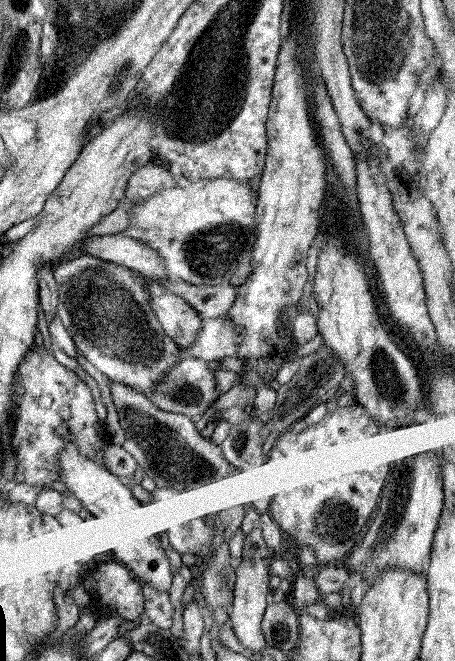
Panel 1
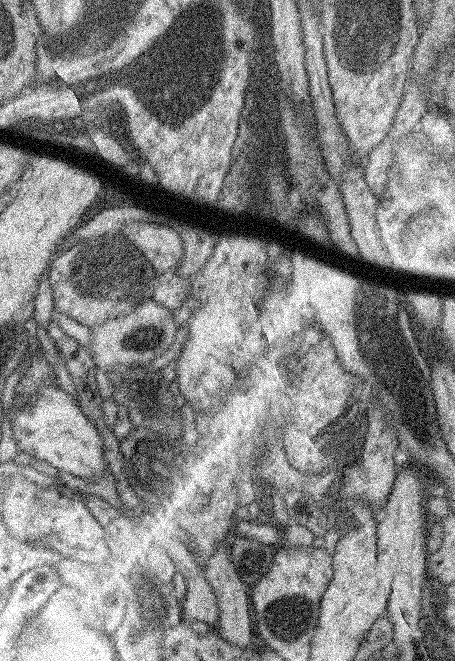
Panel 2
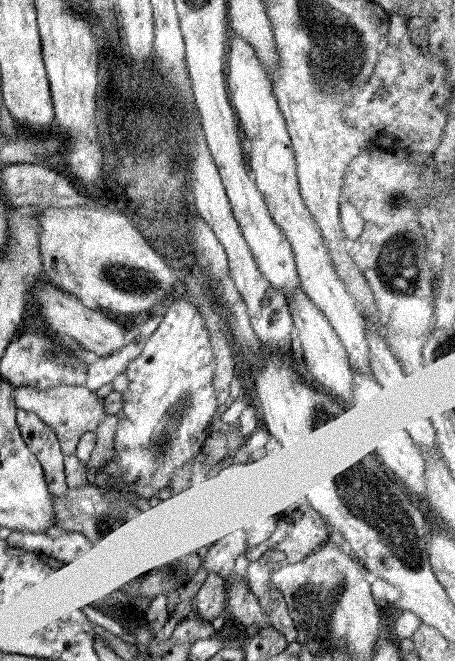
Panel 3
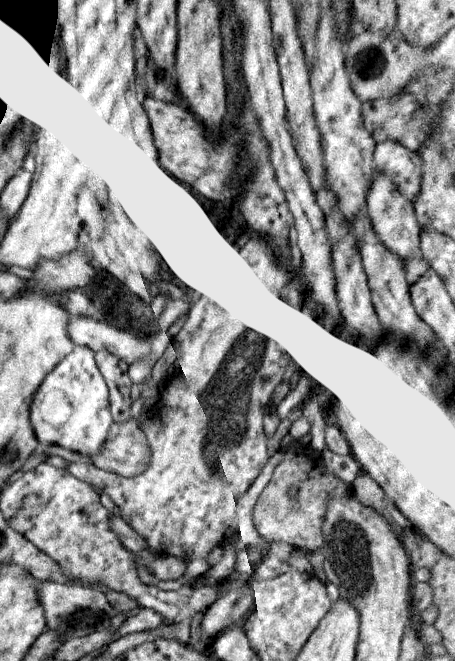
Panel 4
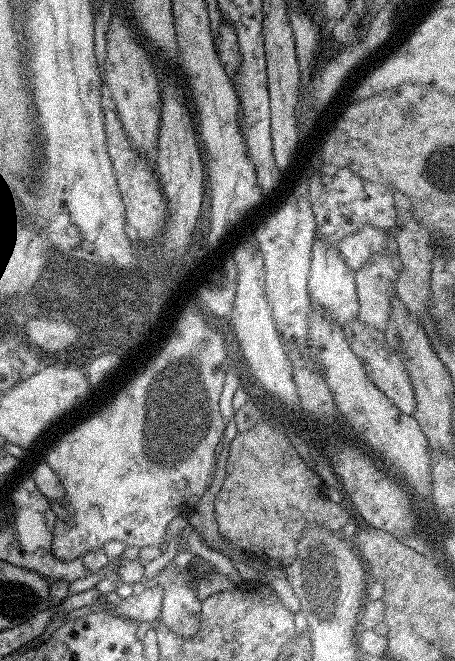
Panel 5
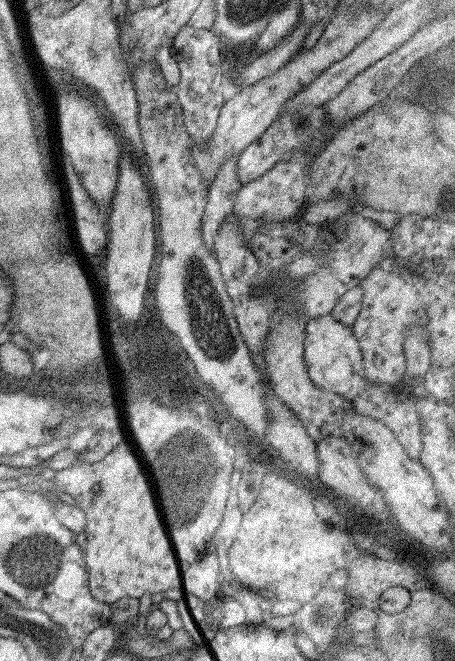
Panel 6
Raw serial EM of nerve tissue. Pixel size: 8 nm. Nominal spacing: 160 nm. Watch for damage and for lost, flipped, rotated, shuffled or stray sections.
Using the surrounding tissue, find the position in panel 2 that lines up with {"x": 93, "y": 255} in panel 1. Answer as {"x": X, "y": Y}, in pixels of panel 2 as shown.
{"x": 98, "y": 206}

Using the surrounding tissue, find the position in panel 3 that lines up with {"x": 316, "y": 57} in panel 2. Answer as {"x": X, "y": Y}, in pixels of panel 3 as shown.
{"x": 285, "y": 98}

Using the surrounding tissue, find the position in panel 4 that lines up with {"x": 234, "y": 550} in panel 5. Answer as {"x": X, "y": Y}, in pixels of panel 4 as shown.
{"x": 271, "y": 544}

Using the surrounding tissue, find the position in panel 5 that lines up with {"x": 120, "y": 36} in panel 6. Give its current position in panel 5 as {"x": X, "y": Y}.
{"x": 174, "y": 14}

